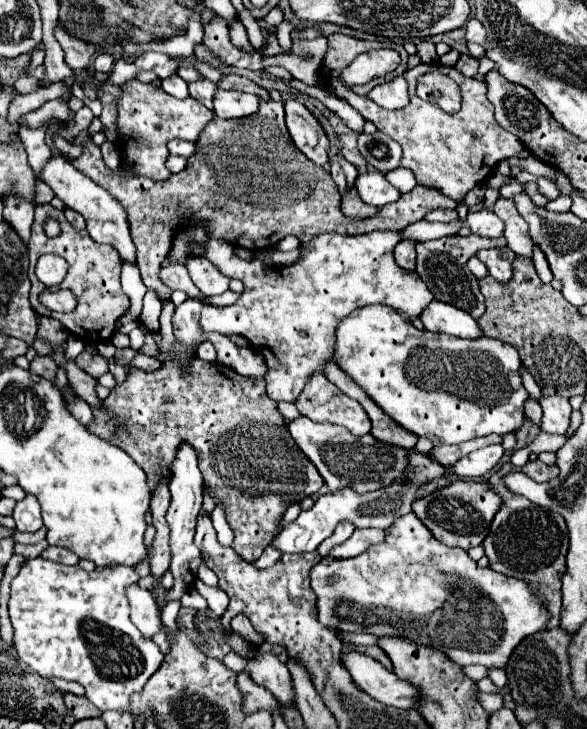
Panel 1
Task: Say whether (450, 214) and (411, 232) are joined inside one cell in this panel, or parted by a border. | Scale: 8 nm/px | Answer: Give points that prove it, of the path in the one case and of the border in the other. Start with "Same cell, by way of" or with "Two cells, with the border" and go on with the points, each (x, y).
Two cells, with the border (425, 219), (429, 222), (442, 222), (445, 224), (453, 223), (454, 221), (459, 220)

